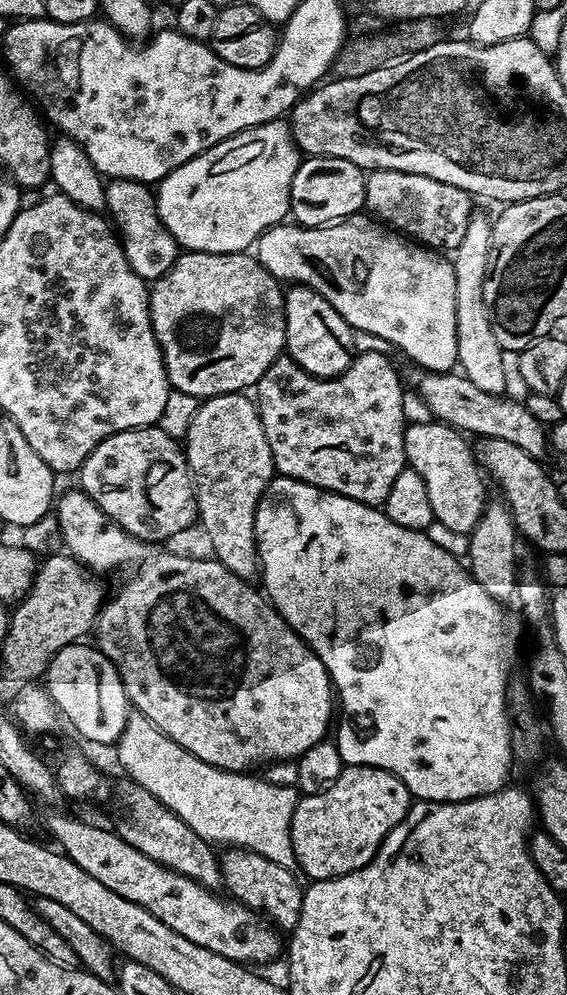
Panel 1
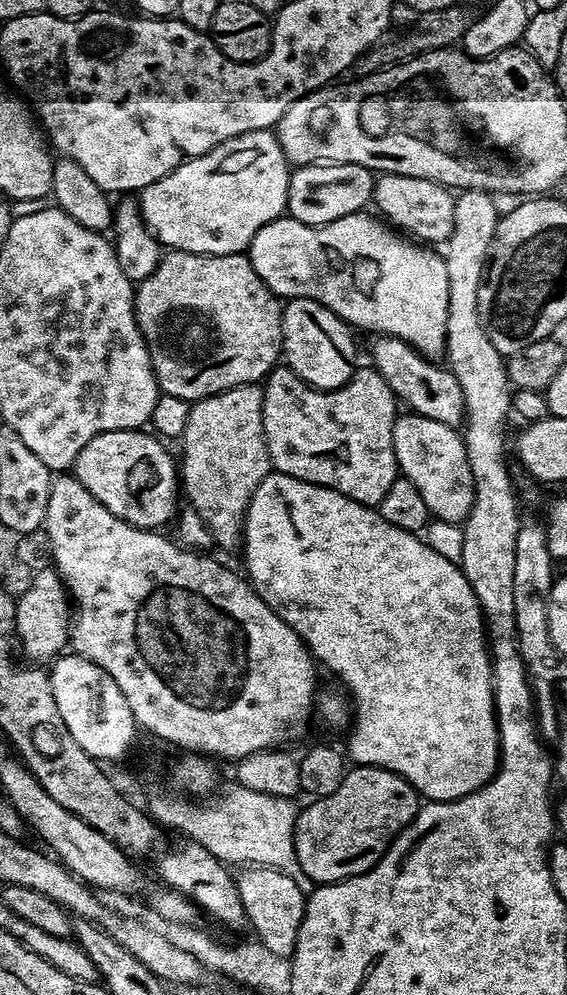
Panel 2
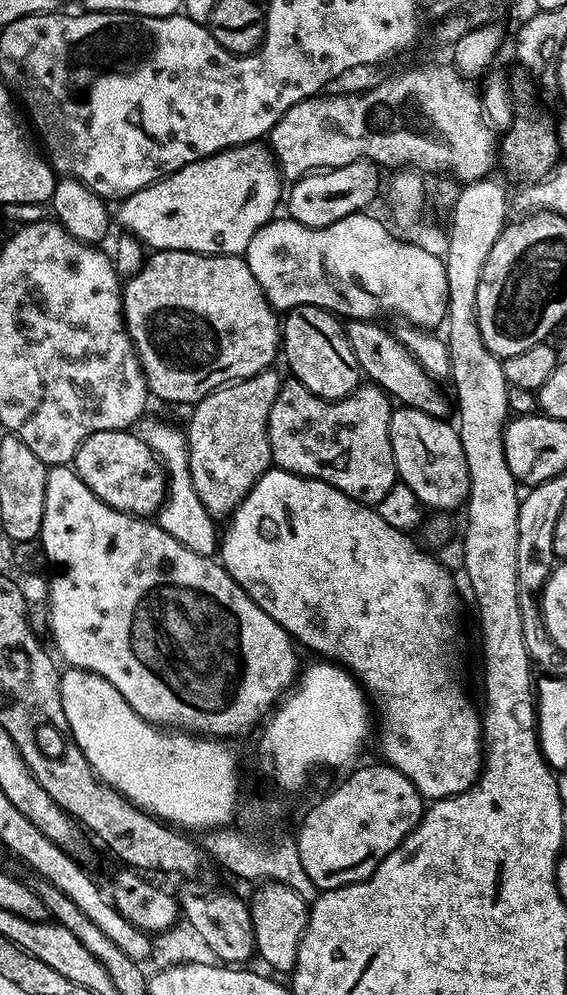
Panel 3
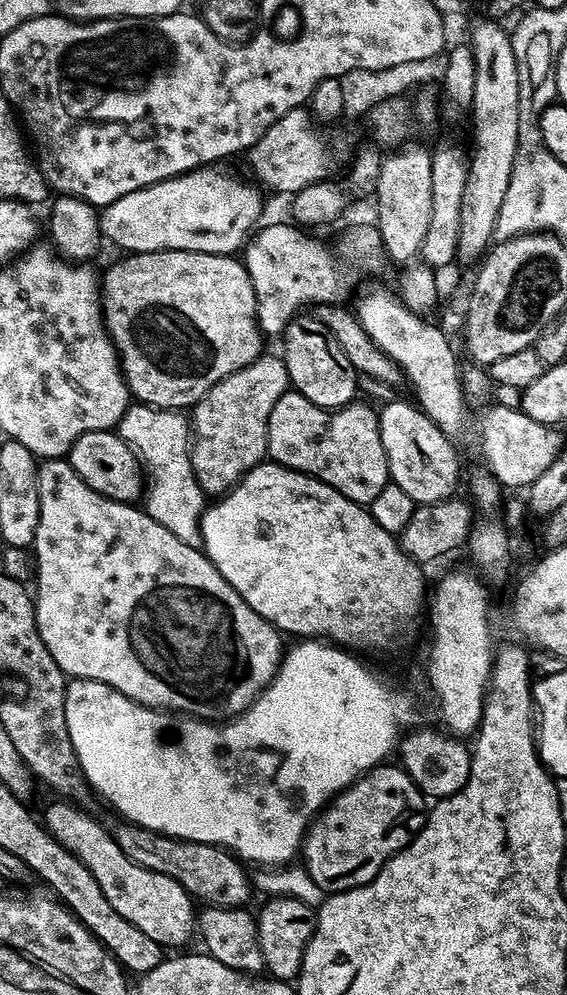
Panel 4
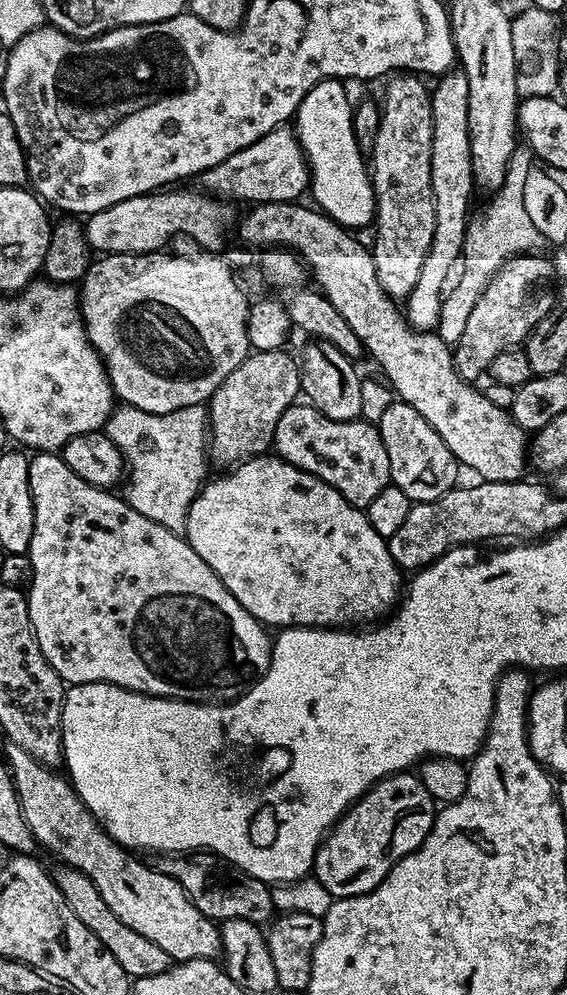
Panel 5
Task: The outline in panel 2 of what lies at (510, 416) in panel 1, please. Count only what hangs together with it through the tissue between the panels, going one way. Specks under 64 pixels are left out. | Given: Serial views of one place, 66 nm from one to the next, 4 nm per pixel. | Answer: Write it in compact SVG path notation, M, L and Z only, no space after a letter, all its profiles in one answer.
M377 335L372 344L371 367L375 368L382 378L386 378L386 386L390 386L397 401L404 404L417 416L425 416L434 422L460 426L465 423L464 395L462 386L458 386L458 378L447 367L433 362L427 356L421 356L415 348L411 348L405 340L397 336Z

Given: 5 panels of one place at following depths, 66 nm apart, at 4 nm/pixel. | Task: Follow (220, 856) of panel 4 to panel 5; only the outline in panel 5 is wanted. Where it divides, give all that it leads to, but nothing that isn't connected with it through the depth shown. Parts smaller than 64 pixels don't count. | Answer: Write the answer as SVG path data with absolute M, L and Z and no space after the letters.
M160 854L155 857L154 867L162 874L174 878L182 890L198 906L208 920L223 922L240 918L261 926L273 919L272 888L258 878L244 872L233 871L219 856L211 854Z

